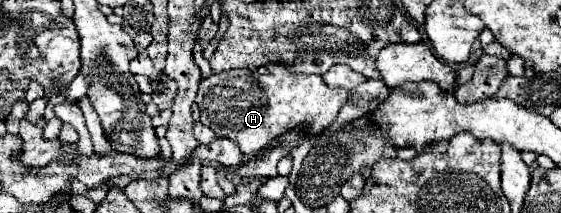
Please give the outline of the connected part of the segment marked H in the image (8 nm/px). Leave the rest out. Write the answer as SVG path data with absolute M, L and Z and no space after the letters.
M272 63L268 65L268 73L230 69L210 75L200 81L196 105L200 109L200 123L212 127L220 137L232 137L232 141L238 141L242 153L256 153L274 137L280 137L284 131L302 123L308 123L316 133L328 129L348 99L348 89L328 89L320 75L292 73L288 65Z

